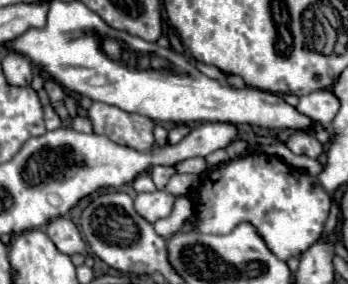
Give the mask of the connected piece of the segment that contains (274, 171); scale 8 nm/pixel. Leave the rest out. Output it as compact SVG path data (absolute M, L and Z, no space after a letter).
M257 152L257 154L247 154L241 158L229 160L223 168L207 170L201 176L199 206L197 206L197 212L193 218L197 220L199 232L205 232L205 234L229 234L239 222L247 220L257 228L257 232L267 242L269 250L279 260L289 260L291 256L305 252L311 244L315 244L319 240L319 236L323 232L323 224L329 216L329 208L331 208L329 194L313 184L311 174L289 168L277 156Z

